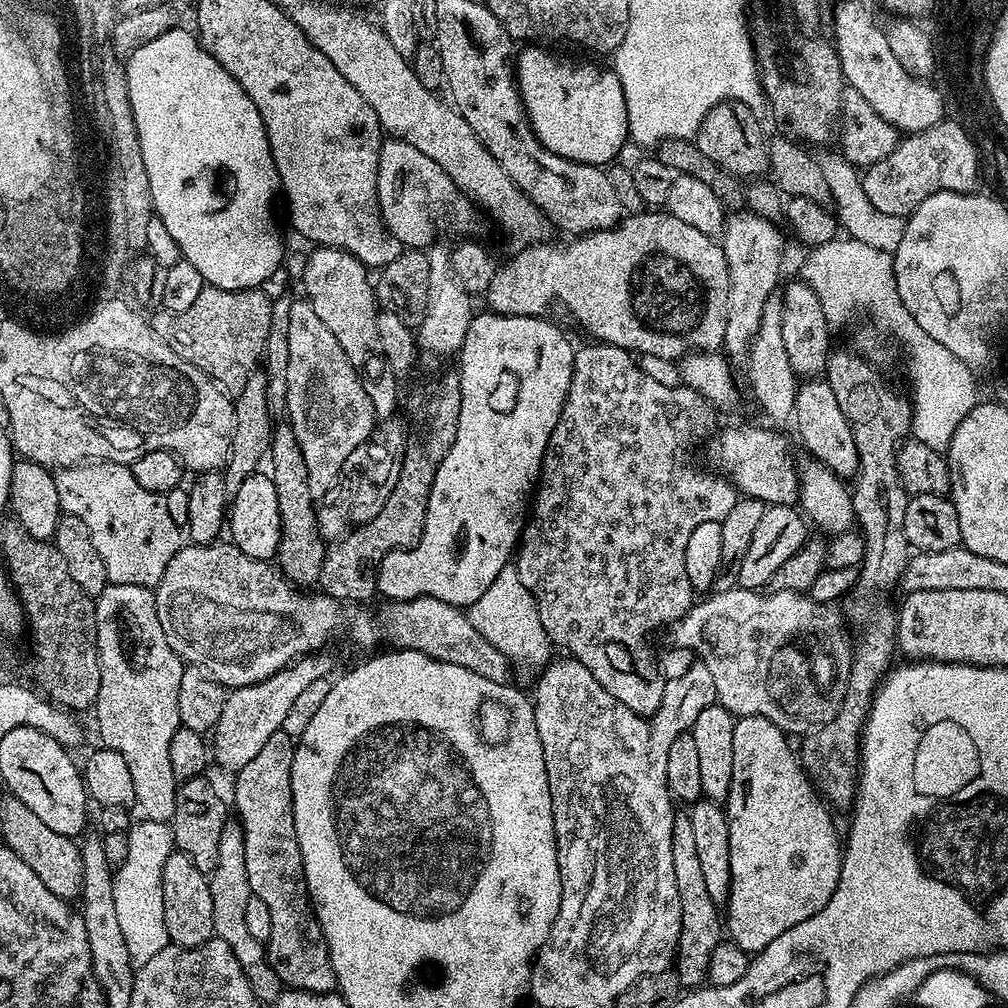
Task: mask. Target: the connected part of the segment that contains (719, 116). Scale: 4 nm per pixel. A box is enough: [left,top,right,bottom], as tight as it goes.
[694,102,769,178]

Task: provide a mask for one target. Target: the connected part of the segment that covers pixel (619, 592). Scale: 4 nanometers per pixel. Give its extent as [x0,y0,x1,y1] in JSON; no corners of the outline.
[514,342,738,718]

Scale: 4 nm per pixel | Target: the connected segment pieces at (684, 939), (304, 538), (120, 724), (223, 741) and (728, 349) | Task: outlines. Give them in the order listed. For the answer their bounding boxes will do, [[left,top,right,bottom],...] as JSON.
[[670,811,722,990],[266,422,326,585],[94,583,186,824],[210,654,332,774],[722,210,784,361]]

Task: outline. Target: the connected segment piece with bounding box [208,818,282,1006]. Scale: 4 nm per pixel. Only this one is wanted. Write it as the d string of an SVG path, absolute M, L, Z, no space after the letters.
M229 819L224 825L222 839L218 842L218 858L214 870L208 876L208 885L210 898L214 902L215 939L226 942L226 946L234 950L234 958L238 958L238 966L242 966L242 974L246 982L250 982L257 998L266 1006L275 1005L282 991L280 979L268 965L266 945L258 942L258 938L250 938L250 929L246 927L246 902L250 902L253 894L250 878L246 878L246 846L239 819Z

